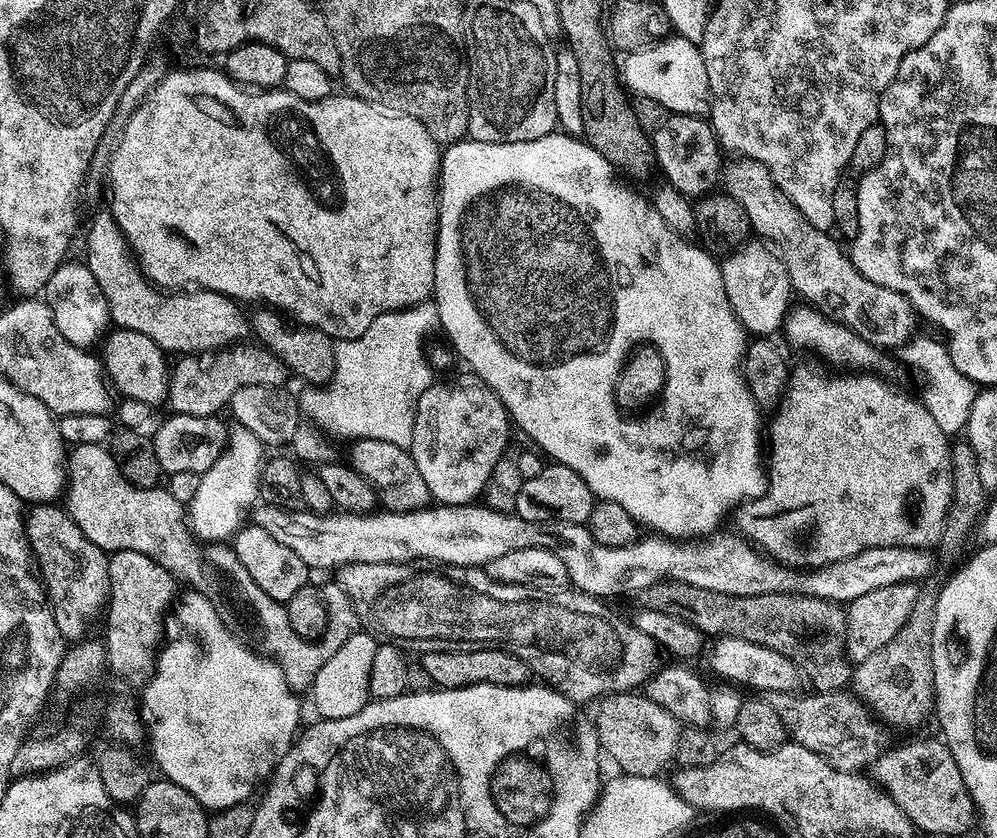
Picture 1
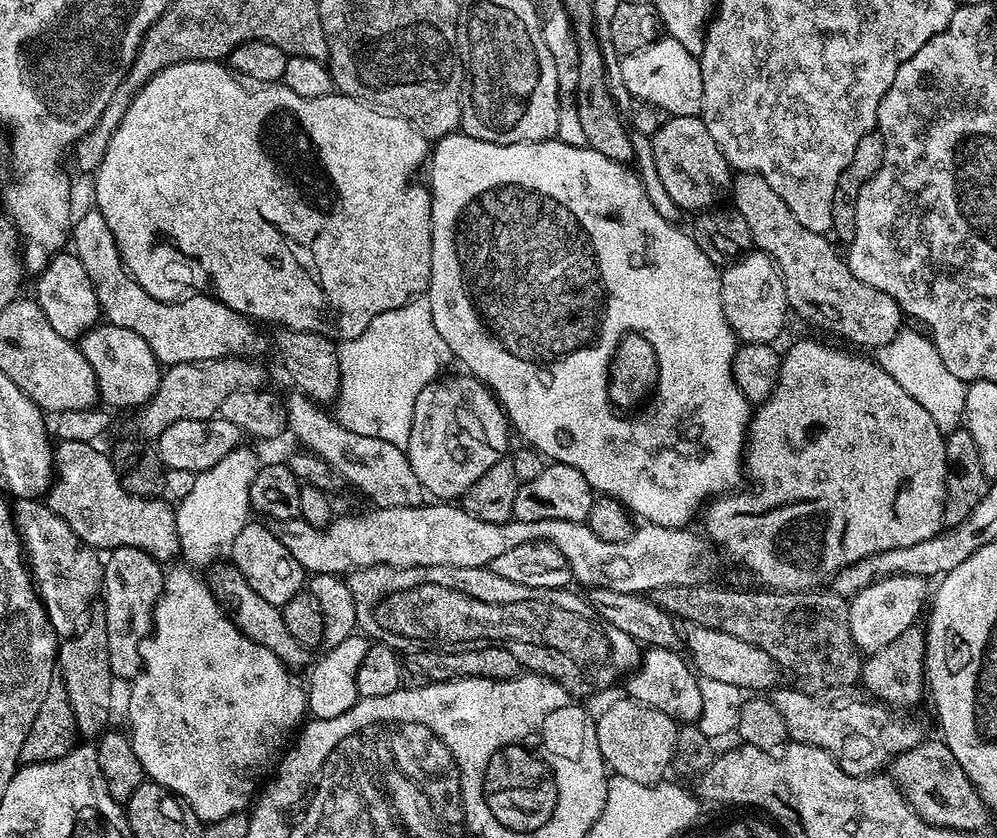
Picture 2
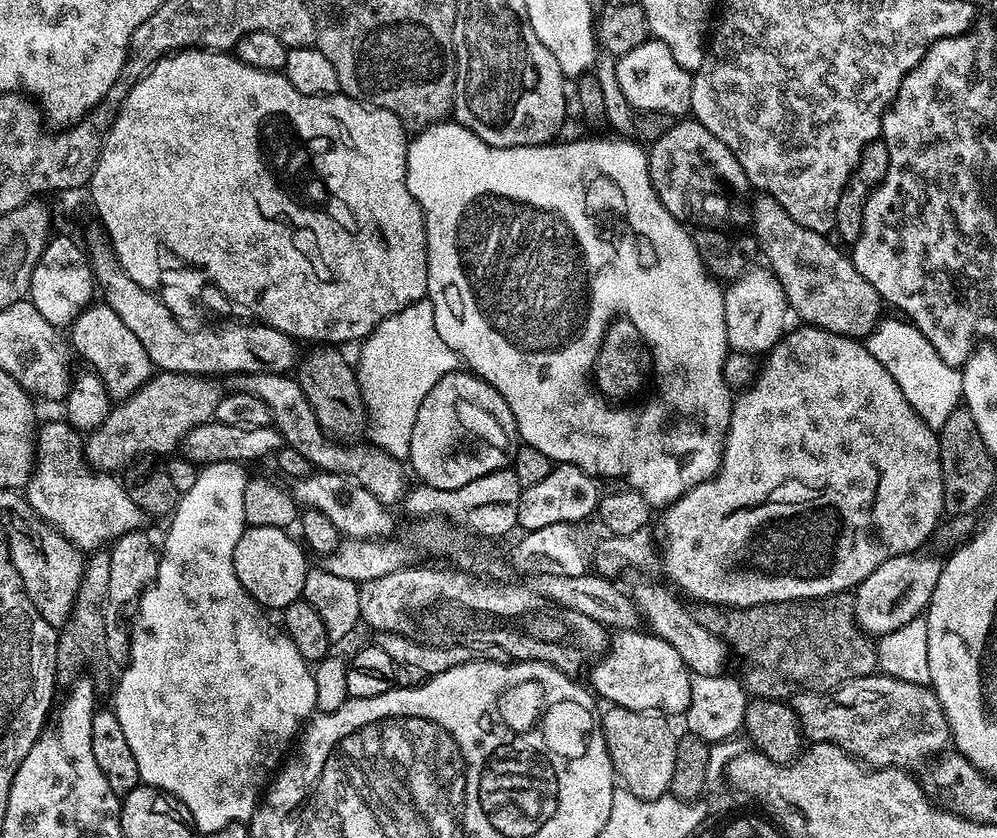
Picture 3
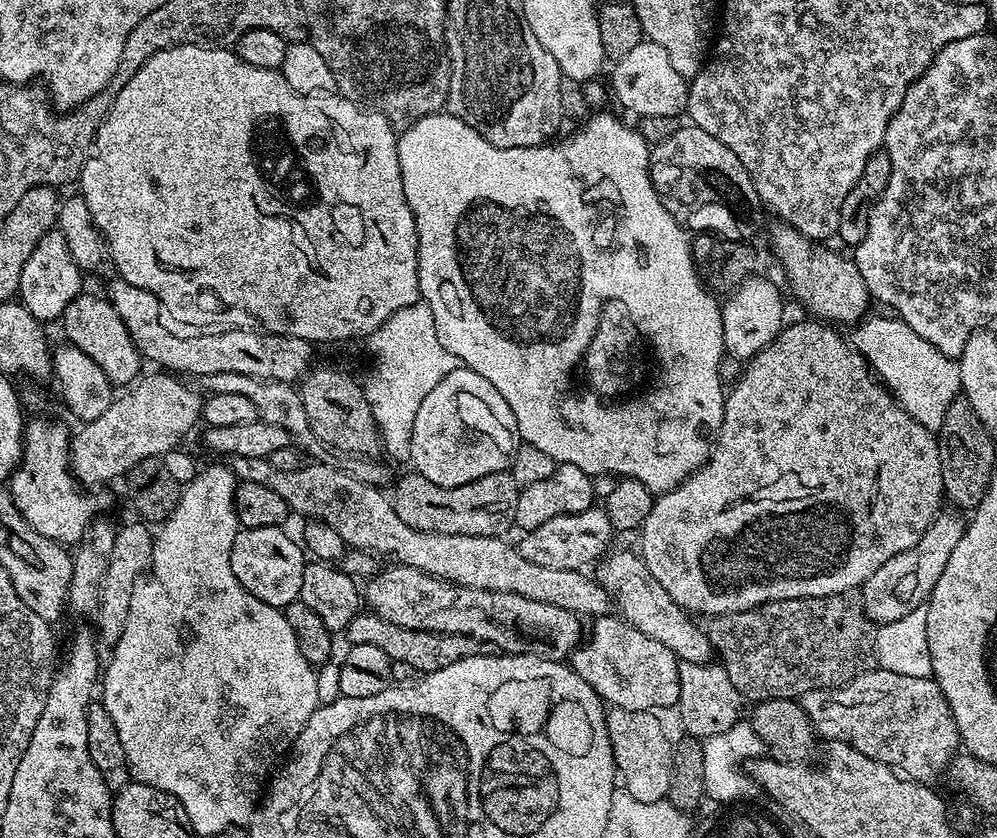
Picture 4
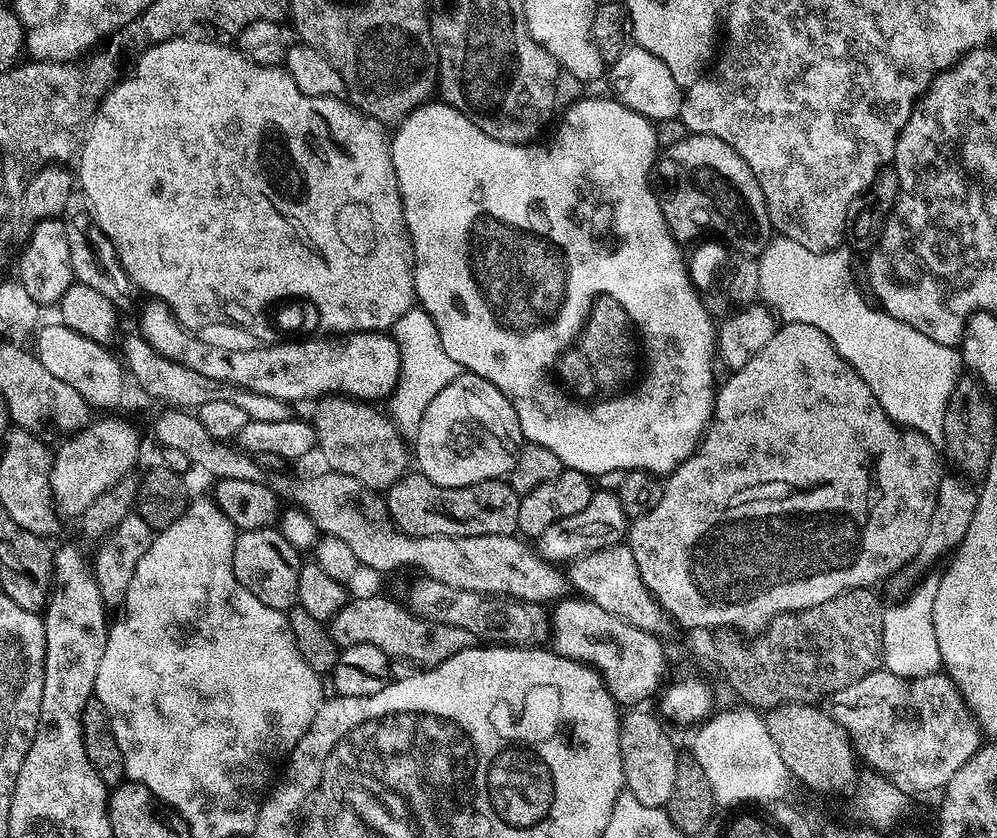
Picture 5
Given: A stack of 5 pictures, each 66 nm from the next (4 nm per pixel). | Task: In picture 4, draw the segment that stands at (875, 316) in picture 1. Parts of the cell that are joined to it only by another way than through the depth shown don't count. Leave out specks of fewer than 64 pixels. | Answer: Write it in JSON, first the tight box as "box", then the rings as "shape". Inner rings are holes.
{"box":[772,222,870,326],"shape":[[[776,222],[772,228],[772,252],[777,256],[783,279],[788,279],[796,300],[821,322],[832,326],[856,326],[869,315],[870,293],[862,274],[851,259],[843,260],[823,243],[806,238],[788,224]]]}

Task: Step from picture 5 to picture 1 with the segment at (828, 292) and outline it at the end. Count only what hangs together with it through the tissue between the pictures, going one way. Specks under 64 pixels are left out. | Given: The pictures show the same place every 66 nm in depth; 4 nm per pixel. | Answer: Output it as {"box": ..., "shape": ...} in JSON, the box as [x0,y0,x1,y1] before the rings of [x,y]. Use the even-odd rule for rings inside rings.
{"box":[898,336,978,438],"shape":[[[920,336],[908,341],[903,348],[899,349],[898,356],[901,356],[912,368],[917,368],[924,375],[924,380],[928,383],[922,399],[926,410],[930,410],[934,422],[938,422],[941,428],[950,438],[955,437],[955,432],[963,433],[967,426],[967,419],[970,418],[971,406],[978,393],[978,386],[966,374],[954,366],[954,362],[948,353],[947,343],[935,340],[932,336]]]}

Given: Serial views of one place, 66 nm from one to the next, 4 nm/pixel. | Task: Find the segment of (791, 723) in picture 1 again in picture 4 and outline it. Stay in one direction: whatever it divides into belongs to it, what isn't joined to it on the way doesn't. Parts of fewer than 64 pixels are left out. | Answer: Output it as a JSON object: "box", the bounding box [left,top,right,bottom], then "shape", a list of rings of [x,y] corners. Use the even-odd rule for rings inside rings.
{"box":[798,666,961,782],"shape":[[[879,666],[871,672],[864,672],[840,688],[823,688],[810,690],[810,694],[801,696],[798,703],[812,724],[817,737],[831,742],[841,740],[854,750],[866,754],[866,758],[874,758],[886,766],[895,768],[901,776],[909,780],[932,782],[936,775],[943,773],[953,756],[961,747],[958,726],[954,722],[954,714],[932,676],[907,677],[896,674]]]}

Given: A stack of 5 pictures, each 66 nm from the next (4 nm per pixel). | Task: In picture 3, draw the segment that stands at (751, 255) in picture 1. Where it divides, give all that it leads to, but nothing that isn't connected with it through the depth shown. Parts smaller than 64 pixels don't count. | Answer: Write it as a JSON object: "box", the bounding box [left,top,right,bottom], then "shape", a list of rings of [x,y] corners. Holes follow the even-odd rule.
{"box":[724,266,790,354],"shape":[[[767,266],[749,267],[748,271],[734,281],[731,281],[724,288],[724,317],[726,318],[726,334],[728,335],[729,349],[737,352],[746,352],[751,354],[767,354],[772,351],[773,346],[779,340],[784,339],[786,325],[784,319],[790,316],[788,307],[788,299],[782,290],[782,282],[778,282],[778,278],[772,273],[771,268]]]}

